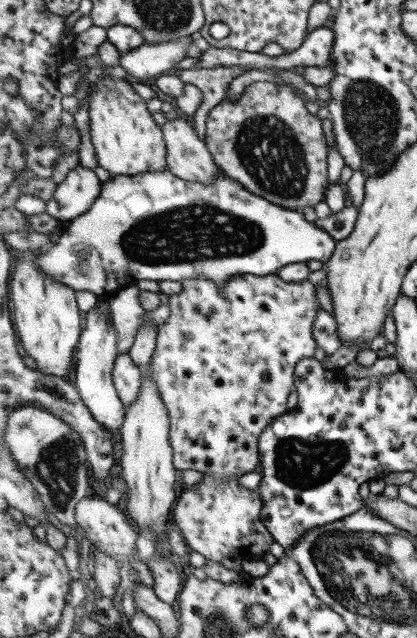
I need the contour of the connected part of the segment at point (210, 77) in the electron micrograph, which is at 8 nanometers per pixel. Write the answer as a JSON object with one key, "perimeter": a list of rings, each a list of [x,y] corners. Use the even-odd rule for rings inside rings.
{"perimeter":[[[221,66],[217,68],[182,69],[179,76],[185,84],[194,85],[201,91],[202,99],[200,106],[191,116],[191,121],[195,132],[199,134],[201,140],[205,139],[206,119],[209,111],[215,108],[226,96],[230,90],[229,86],[251,69],[235,66]]]}

